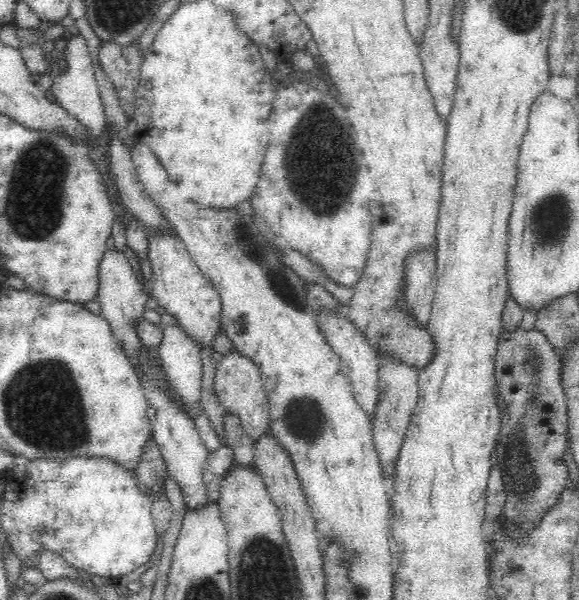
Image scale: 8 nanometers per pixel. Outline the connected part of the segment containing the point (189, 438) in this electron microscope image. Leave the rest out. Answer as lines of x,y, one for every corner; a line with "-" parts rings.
139,377
139,379
145,391
145,397
149,401
149,406
155,409
156,416
151,422
153,426
152,437
164,457
167,473
180,486
185,508
192,511
208,509
210,500
203,481
203,466
208,451
199,435
195,422
186,413
182,413
176,405
172,405
170,400
167,400
166,393
159,392
158,385
152,385
150,381
142,380
142,377

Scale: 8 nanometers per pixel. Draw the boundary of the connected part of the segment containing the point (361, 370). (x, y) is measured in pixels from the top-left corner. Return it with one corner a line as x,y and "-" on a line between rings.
322,312
317,318
317,325
320,332
325,336
328,345
332,347
332,351
338,356
342,374
350,383
356,402
362,407
371,422
377,413
377,404
381,393
378,386
380,359
368,345
362,333
354,328
348,316
340,317
334,316
334,313

